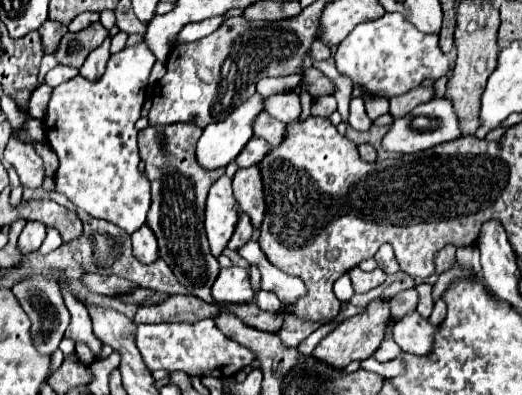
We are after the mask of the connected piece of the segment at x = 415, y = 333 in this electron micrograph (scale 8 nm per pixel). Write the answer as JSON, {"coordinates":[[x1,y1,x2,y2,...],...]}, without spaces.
{"coordinates":[[413,312,393,324,391,336,403,352,415,354,415,356,425,356,425,354,429,354,429,350,433,350,435,332,437,332,437,326,433,326,429,320,421,318,417,312]]}

